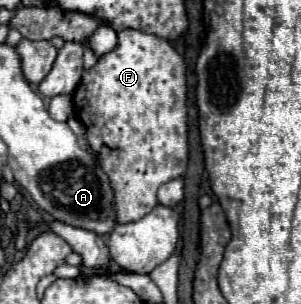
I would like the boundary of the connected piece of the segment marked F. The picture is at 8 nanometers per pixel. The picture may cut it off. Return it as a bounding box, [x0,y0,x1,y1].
[73,30,187,224]

